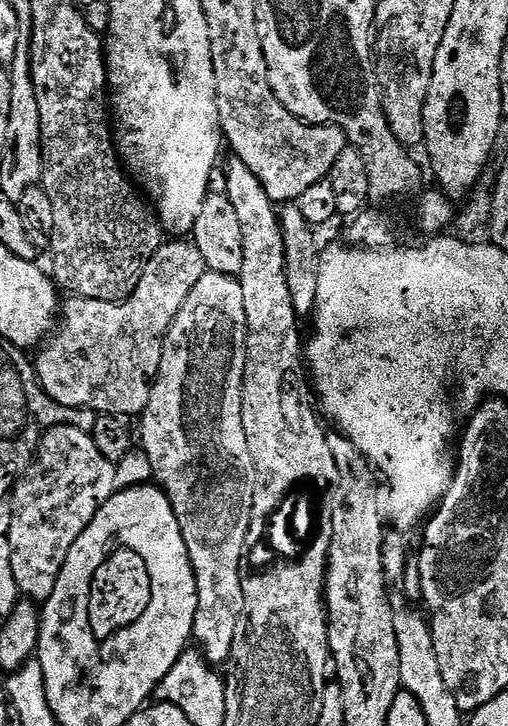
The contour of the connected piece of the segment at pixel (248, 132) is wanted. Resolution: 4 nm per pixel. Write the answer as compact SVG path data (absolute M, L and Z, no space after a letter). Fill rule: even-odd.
M239 17L238 23L234 26L228 25L223 18L209 19L208 29L210 30L210 42L212 43L212 65L214 66L214 78L216 79L216 101L220 111L220 130L223 139L232 147L232 154L235 159L241 160L262 182L262 190L277 206L288 206L293 202L299 201L306 190L318 182L329 179L332 174L334 162L344 152L346 147L346 137L344 131L340 128L331 126L317 126L306 124L298 119L274 94L274 90L268 81L268 67L264 57L264 45L261 37L256 34L250 34L244 40L245 34L255 31L257 28L249 24L246 17Z

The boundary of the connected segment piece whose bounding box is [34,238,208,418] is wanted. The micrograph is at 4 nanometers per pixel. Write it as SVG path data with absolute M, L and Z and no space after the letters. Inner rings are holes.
M172 238L161 243L160 249L152 256L152 261L145 266L136 293L127 300L106 302L72 298L69 304L67 301L62 308L62 323L58 331L39 349L40 357L35 357L34 360L36 377L46 395L66 407L91 408L97 414L105 416L139 417L148 407L152 385L156 375L160 373L164 340L168 337L168 331L178 318L178 312L182 310L186 298L190 298L190 292L194 290L194 286L198 286L198 278L202 278L207 271L202 250L198 250L196 243L184 238Z

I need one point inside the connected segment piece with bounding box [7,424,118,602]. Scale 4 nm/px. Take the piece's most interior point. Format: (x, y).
(70, 480)

